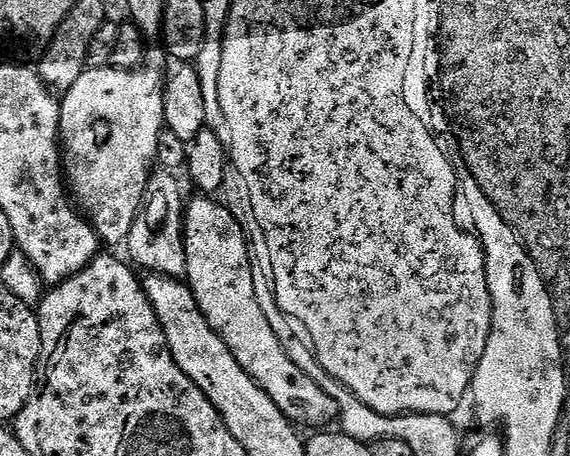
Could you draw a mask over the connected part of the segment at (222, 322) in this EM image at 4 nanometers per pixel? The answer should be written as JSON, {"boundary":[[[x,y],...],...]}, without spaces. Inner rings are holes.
{"boundary":[[[198,197],[192,198],[190,203],[188,204],[187,209],[187,274],[185,276],[186,282],[189,284],[192,293],[195,295],[195,300],[199,302],[199,308],[201,309],[201,313],[203,316],[207,318],[209,321],[209,325],[214,331],[221,336],[221,338],[225,341],[225,345],[230,349],[233,353],[233,357],[237,357],[237,361],[243,366],[243,368],[249,372],[250,375],[258,383],[261,385],[261,389],[265,389],[265,393],[269,393],[269,397],[273,397],[273,401],[279,408],[288,413],[294,413],[296,411],[297,414],[300,415],[301,418],[304,419],[307,423],[316,423],[316,428],[323,429],[328,425],[334,424],[331,423],[340,418],[339,413],[339,399],[336,396],[331,396],[329,392],[326,391],[325,388],[322,387],[321,384],[318,383],[317,380],[314,379],[313,376],[310,375],[307,371],[302,371],[301,368],[298,367],[297,364],[291,360],[291,355],[289,352],[283,348],[283,343],[279,340],[279,335],[275,332],[275,327],[271,324],[271,319],[269,316],[263,312],[263,303],[259,300],[259,291],[255,288],[255,271],[251,268],[251,251],[247,248],[247,235],[243,232],[243,227],[241,224],[235,220],[235,215],[230,211],[227,207],[222,207],[219,203],[214,203],[214,198],[211,197],[199,197],[203,199],[198,199]]]}

